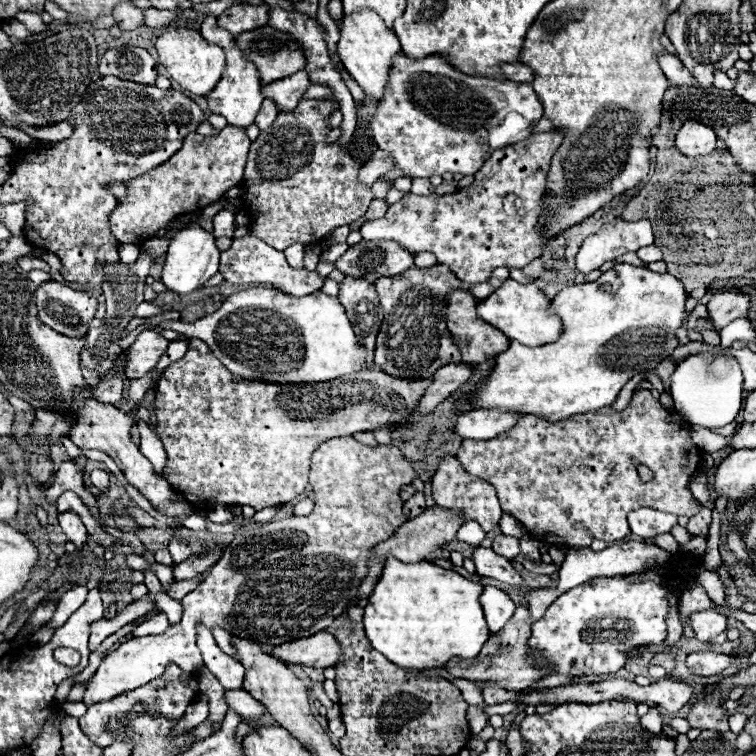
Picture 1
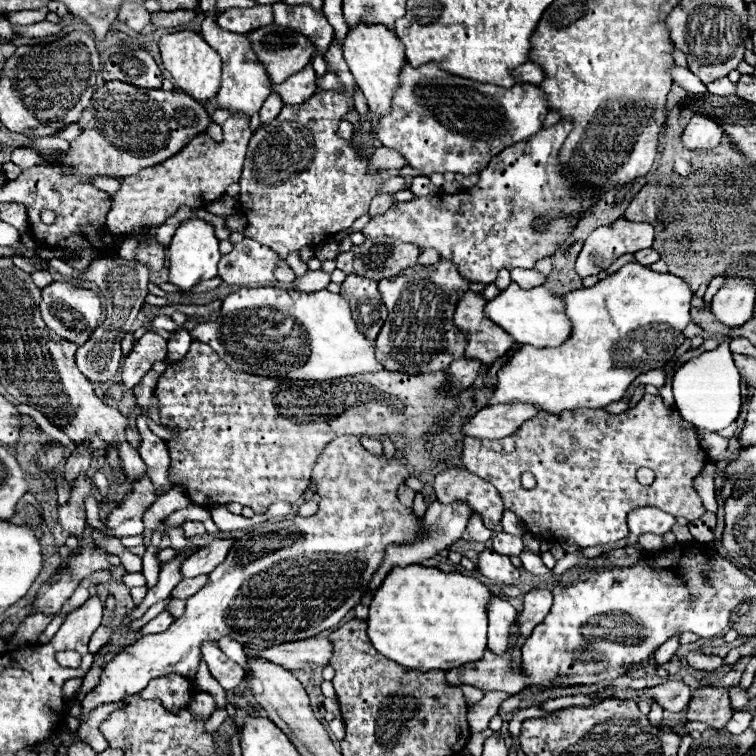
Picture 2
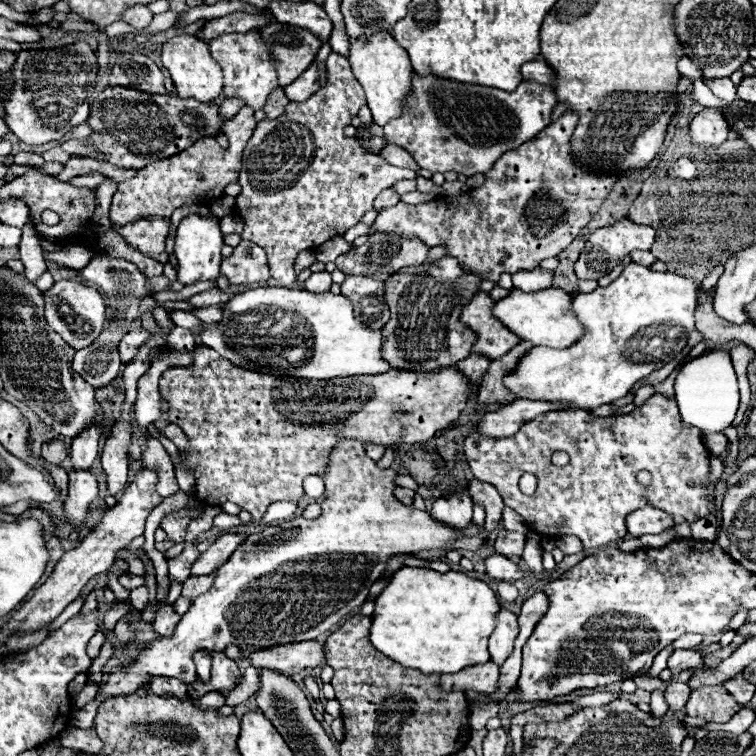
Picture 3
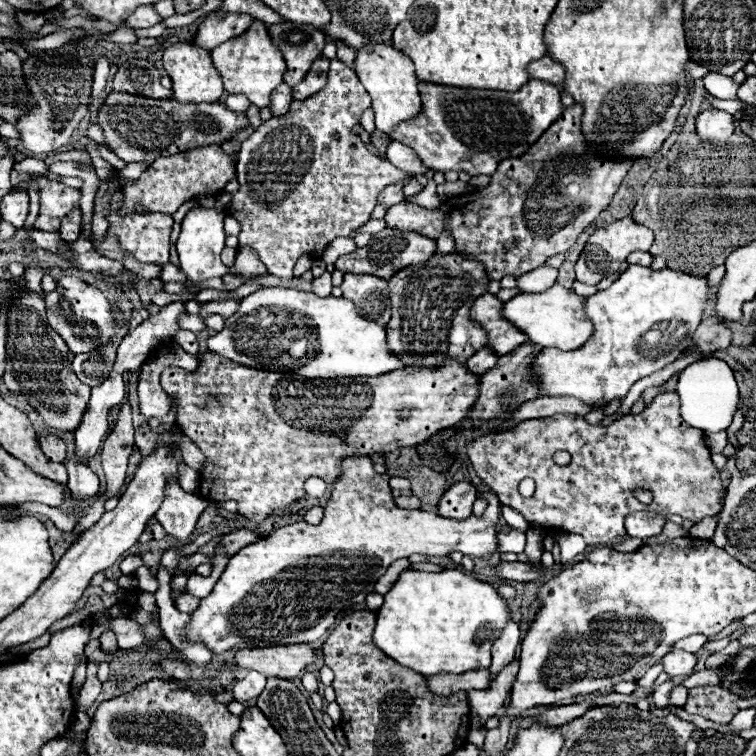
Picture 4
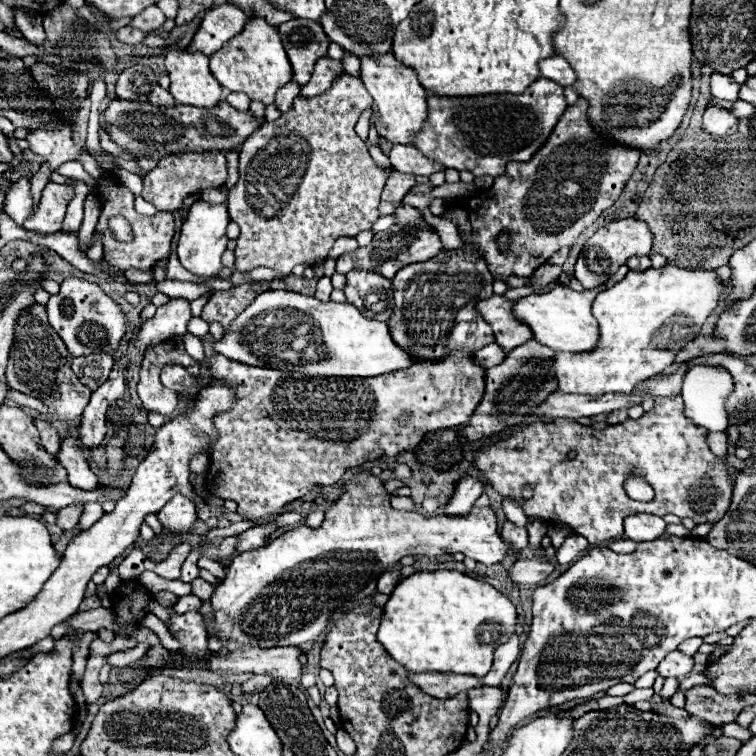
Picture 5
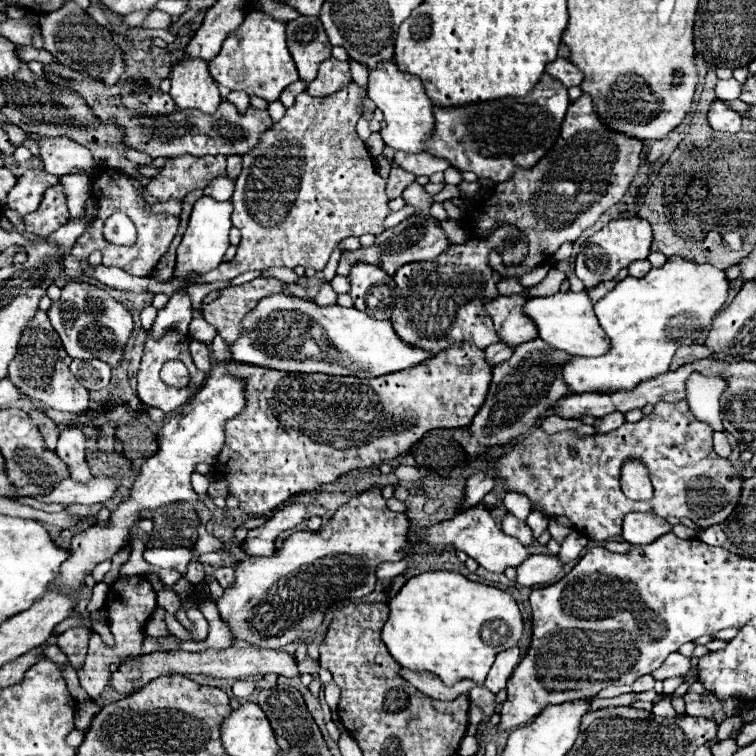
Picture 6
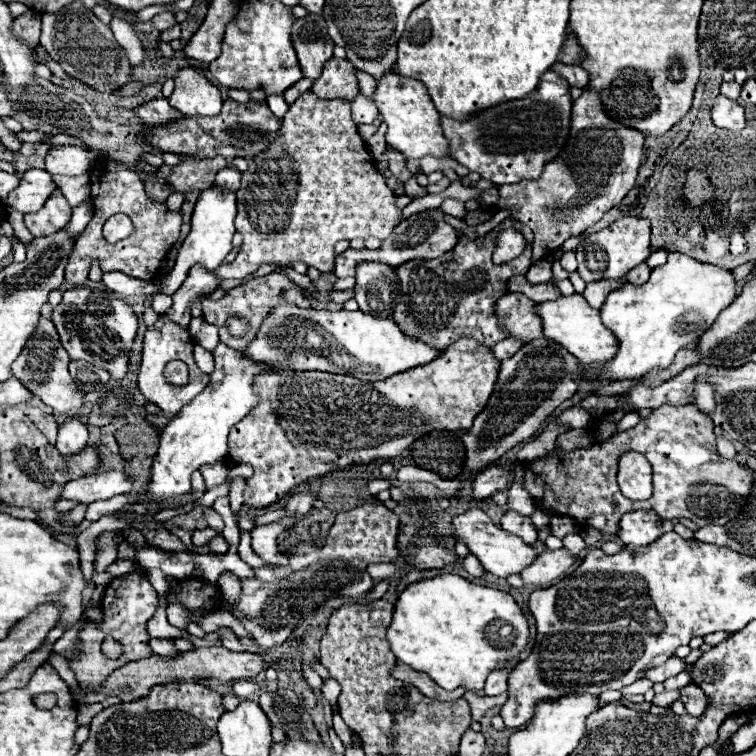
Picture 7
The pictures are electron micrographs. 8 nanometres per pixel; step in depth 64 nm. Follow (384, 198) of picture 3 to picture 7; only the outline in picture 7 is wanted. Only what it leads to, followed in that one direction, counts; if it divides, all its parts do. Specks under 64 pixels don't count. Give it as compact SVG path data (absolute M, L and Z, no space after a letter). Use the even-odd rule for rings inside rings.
M386 146L386 152L388 152L388 162L390 162L390 172L392 172L398 180L406 182L408 178L412 178L412 176L414 176L414 174L406 168L406 158L404 158L398 150L394 150L394 148Z

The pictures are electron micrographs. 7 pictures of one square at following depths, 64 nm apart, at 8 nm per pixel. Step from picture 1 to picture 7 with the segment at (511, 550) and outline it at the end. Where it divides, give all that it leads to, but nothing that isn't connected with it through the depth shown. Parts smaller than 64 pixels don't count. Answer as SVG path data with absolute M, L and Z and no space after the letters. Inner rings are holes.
M508 510L508 512L502 516L500 524L502 524L502 528L504 528L506 532L512 532L512 534L520 536L526 544L534 544L534 542L538 540L536 528L534 528L530 516L522 516L522 514L518 514L516 510Z

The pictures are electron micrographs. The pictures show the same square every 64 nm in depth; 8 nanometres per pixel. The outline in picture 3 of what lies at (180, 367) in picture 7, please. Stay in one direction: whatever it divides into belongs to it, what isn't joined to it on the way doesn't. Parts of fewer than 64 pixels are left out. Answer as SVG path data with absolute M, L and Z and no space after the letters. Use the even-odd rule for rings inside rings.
M206 346L194 348L192 354L194 366L174 366L162 374L160 394L164 400L168 400L168 420L180 426L188 436L190 454L182 454L182 460L194 470L194 496L210 506L234 502L242 510L248 510L256 520L262 520L268 506L274 502L298 502L304 496L302 480L310 474L322 474L326 470L330 450L334 450L338 444L336 440L354 438L364 444L378 446L396 446L398 438L400 444L426 442L438 430L458 420L474 386L462 372L458 372L456 366L420 374L412 374L408 370L390 370L384 374L354 378L298 380L284 376L284 380L280 380L272 374L232 366L232 362L220 358L220 354Z

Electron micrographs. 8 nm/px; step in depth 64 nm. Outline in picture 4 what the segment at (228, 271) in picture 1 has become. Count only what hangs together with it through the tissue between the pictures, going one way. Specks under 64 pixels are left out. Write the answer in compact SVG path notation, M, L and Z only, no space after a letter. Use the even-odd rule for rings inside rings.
M248 248L240 250L236 254L236 262L234 268L230 272L238 272L238 274L246 274L246 276L256 276L256 274L264 274L264 264L256 258L256 254ZM324 272L320 278L314 278L314 282L312 282L312 292L314 292L316 296L326 298L326 296L330 294L330 290L332 290L332 280L330 280L330 274L328 274L328 272Z

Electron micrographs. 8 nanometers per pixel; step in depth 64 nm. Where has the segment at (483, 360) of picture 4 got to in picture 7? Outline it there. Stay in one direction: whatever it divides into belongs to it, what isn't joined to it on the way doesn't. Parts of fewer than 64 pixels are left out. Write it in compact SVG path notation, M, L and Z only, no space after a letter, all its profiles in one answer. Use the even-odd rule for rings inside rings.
M508 338L508 340L500 342L500 346L494 346L492 352L494 352L494 356L496 356L498 360L506 360L506 358L510 358L512 354L516 354L516 350L520 350L520 346L522 346L520 340Z

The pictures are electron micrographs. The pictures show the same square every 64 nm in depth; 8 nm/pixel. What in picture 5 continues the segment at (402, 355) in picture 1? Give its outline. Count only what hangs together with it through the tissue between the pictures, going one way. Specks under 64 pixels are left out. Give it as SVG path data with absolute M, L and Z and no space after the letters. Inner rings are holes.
M464 246L442 250L428 262L404 266L404 270L398 270L392 278L394 312L388 320L390 334L400 348L416 352L422 360L440 358L450 350L478 352L486 344L494 342L492 328L476 312L476 304L494 294L494 278L486 262L480 258L480 248L466 246L466 250L470 260L464 260Z

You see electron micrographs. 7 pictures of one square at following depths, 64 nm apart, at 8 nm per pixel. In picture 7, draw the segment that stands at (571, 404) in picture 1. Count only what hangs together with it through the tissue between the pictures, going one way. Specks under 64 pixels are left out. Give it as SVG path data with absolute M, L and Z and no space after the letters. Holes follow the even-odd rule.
M670 252L668 262L652 270L652 276L642 286L626 284L612 292L600 310L600 318L620 340L620 350L612 362L602 370L588 366L596 374L594 380L580 382L580 390L592 390L598 382L618 382L642 378L652 368L666 368L672 364L680 348L688 348L706 330L712 328L720 310L736 300L736 280L732 270L714 264L698 262L682 252Z

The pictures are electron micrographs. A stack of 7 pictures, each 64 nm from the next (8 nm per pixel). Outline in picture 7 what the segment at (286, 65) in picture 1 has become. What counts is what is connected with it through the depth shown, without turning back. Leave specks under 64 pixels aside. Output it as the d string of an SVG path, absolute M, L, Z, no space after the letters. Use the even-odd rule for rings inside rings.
M308 14L298 18L292 26L292 44L298 54L302 74L306 78L318 78L326 60L332 58L334 42L328 36L328 26L320 14Z

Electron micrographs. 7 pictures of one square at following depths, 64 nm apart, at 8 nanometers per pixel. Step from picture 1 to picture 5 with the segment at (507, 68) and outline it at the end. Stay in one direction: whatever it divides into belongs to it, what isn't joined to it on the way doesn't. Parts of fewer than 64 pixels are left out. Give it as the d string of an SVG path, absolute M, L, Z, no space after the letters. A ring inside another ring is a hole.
M562 56L546 58L544 62L540 62L540 74L558 82L560 86L572 86L576 82L576 72L568 62L564 62Z

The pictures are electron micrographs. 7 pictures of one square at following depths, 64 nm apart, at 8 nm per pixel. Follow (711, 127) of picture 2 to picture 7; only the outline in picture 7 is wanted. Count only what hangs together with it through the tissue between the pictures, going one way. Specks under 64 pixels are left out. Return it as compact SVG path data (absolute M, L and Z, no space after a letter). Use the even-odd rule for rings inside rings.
M718 96L712 106L712 120L718 128L726 130L742 130L746 128L746 116L744 108L726 96Z

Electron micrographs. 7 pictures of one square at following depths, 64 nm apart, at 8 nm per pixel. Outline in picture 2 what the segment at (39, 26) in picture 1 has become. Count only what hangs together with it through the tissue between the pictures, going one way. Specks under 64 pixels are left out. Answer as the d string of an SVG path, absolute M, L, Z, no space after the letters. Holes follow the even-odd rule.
M44 8L44 10L36 10L36 12L16 12L16 14L8 14L6 18L8 18L12 24L28 26L28 24L36 24L36 22L46 20L48 12L50 12L50 10L48 10L48 8Z

